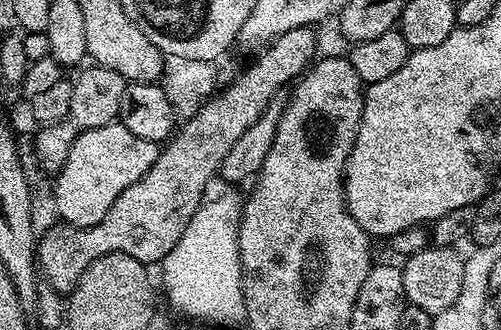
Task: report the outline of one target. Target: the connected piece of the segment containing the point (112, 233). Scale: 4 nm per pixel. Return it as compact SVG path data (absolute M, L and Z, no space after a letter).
M299 26L290 28L290 32L272 39L255 55L257 58L253 66L246 67L224 91L213 93L207 101L201 103L197 111L183 123L184 127L181 125L168 141L163 143L161 152L152 167L138 180L134 180L134 184L130 184L130 188L126 188L122 196L114 200L114 204L110 204L110 212L106 212L106 216L102 216L98 224L93 226L59 224L60 226L50 227L45 234L43 231L38 238L38 270L43 281L49 282L60 295L67 296L78 284L82 272L86 272L86 268L90 268L94 260L107 254L134 256L134 260L145 264L163 263L165 256L174 248L174 244L182 240L182 232L186 232L186 224L190 224L194 212L198 212L198 208L205 201L204 189L207 188L208 181L212 177L214 179L217 177L222 160L226 160L226 152L230 152L238 136L242 136L242 132L246 132L246 128L250 128L250 124L254 124L254 120L262 116L270 100L277 97L284 85L287 87L295 83L312 65L317 57L316 32L311 26Z

